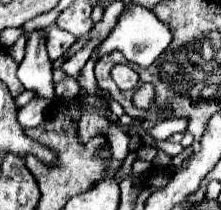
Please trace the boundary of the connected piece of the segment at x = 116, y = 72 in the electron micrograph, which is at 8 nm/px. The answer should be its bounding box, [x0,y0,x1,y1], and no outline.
[111,65,139,91]

